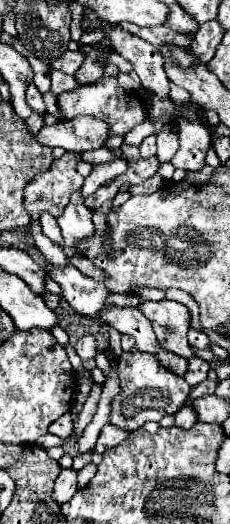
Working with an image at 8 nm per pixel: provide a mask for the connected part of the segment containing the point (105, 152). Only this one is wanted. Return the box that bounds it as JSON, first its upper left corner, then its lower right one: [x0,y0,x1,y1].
[82,147,118,163]

